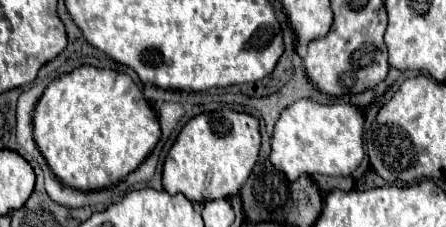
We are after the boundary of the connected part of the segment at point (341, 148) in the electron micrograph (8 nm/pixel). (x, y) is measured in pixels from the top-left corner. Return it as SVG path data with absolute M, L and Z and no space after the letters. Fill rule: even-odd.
M302 98L290 104L278 118L272 136L270 162L282 170L288 180L300 174L350 176L364 158L364 116L352 104L318 104L312 98Z

